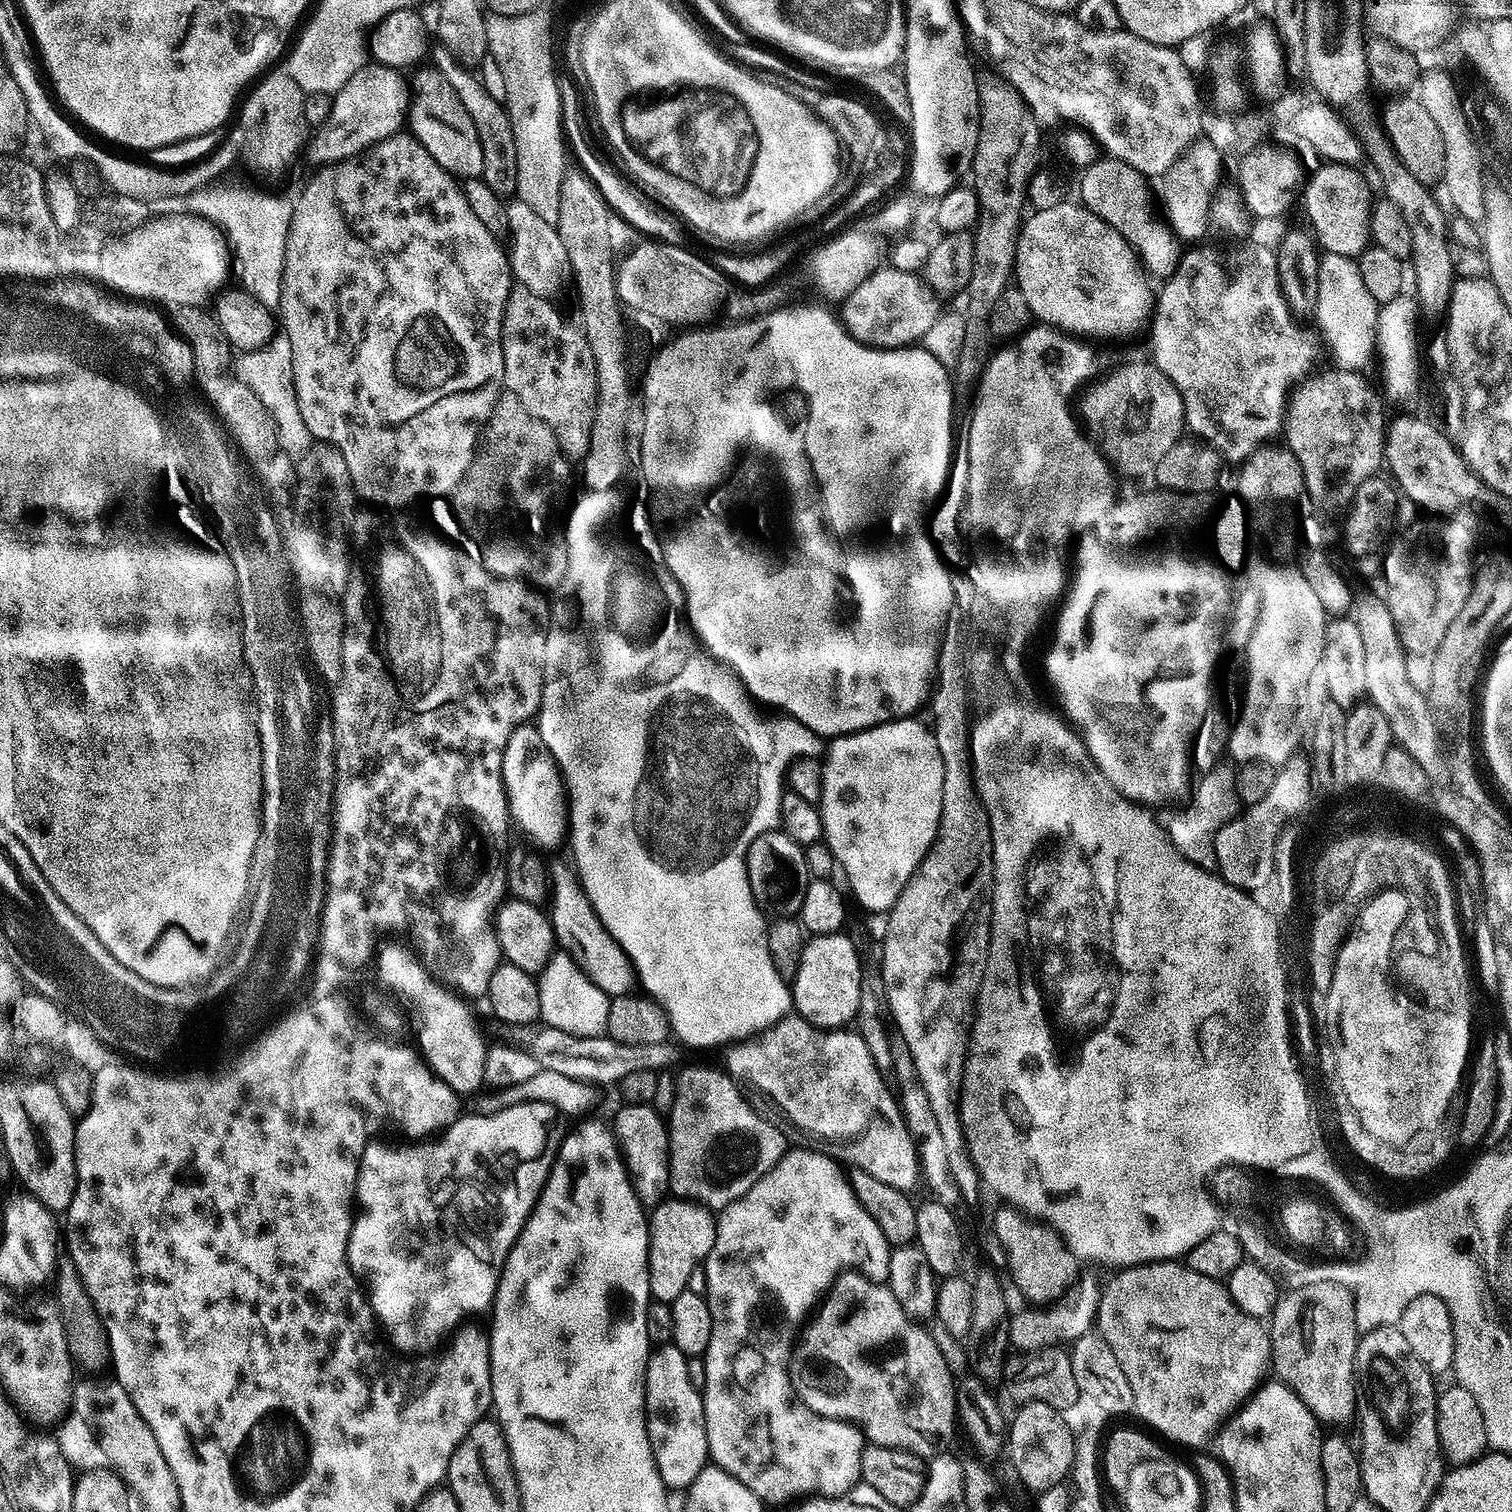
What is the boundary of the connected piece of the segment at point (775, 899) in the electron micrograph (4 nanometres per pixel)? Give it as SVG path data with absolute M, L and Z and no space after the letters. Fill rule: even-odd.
M773 830L758 834L754 842L750 842L750 850L746 858L750 890L756 899L756 905L765 913L775 914L777 917L795 917L802 906L804 891L809 882L806 870L806 858L801 844L794 842L782 830Z

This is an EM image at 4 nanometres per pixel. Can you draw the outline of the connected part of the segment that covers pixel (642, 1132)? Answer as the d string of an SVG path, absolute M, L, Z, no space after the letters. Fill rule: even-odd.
M629 1104L616 1112L614 1135L628 1168L628 1176L640 1203L655 1206L669 1195L668 1187L668 1124L652 1104Z

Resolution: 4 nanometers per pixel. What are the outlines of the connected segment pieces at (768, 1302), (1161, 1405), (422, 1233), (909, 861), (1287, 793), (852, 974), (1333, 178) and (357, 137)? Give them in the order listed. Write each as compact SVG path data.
M789 1147L783 1158L770 1171L762 1174L762 1178L758 1178L758 1182L754 1182L754 1186L750 1186L750 1190L742 1194L742 1198L730 1202L730 1206L719 1209L714 1246L710 1246L710 1254L704 1259L702 1265L702 1276L704 1272L702 1292L708 1297L710 1318L714 1318L714 1330L710 1330L710 1346L706 1346L702 1357L706 1442L711 1463L717 1468L726 1470L726 1474L738 1478L742 1486L750 1486L750 1490L754 1490L754 1494L758 1494L758 1498L763 1500L765 1505L772 1506L780 1503L783 1505L785 1502L805 1497L807 1494L841 1496L849 1492L854 1485L861 1483L860 1463L862 1450L866 1446L864 1435L853 1424L819 1416L817 1412L811 1412L805 1404L801 1404L796 1399L796 1393L792 1391L792 1383L788 1377L788 1358L792 1354L792 1345L798 1336L798 1327L805 1321L806 1315L817 1305L818 1299L827 1292L836 1277L845 1270L855 1270L864 1273L872 1280L887 1281L891 1254L892 1248L888 1239L882 1234L878 1222L874 1222L874 1218L866 1214L862 1202L858 1202L845 1171L841 1171L826 1153L815 1152L812 1148Z
M1180 1260L1133 1264L1131 1268L1120 1268L1117 1273L1109 1284L1103 1285L1095 1327L1106 1338L1126 1373L1126 1382L1130 1382L1130 1391L1134 1393L1135 1415L1140 1415L1149 1424L1147 1427L1165 1441L1185 1444L1191 1450L1203 1449L1204 1443L1217 1435L1224 1421L1265 1379L1264 1371L1269 1371L1272 1359L1268 1328L1238 1310L1221 1281L1190 1270Z
M524 1101L520 1105L510 1106L509 1109L489 1116L471 1115L461 1115L459 1120L453 1122L435 1138L428 1138L423 1142L404 1142L408 1144L400 1144L397 1148L392 1144L370 1142L364 1147L364 1153L359 1158L360 1172L356 1176L356 1200L364 1209L361 1212L359 1209L358 1215L352 1221L348 1239L348 1265L361 1281L366 1282L366 1292L370 1297L372 1311L376 1313L377 1321L382 1325L387 1339L404 1354L428 1354L439 1349L440 1339L448 1335L451 1337L467 1316L472 1316L475 1312L487 1313L491 1309L492 1302L496 1298L500 1272L522 1226L532 1212L532 1207L536 1204L536 1199L540 1196L540 1191L548 1181L548 1171L552 1168L552 1161L556 1158L556 1150L562 1139L562 1131L560 1132L562 1116L554 1106L544 1102Z
M920 718L891 720L849 736L835 737L822 760L824 778L818 805L824 823L822 839L830 846L839 871L844 871L853 898L868 912L884 914L894 906L940 833L942 750L938 750L937 733L931 732L923 719L916 719Z
M1299 758L1294 761L1291 770L1281 767L1276 772L1276 781L1270 786L1270 794L1266 794L1266 798L1262 798L1262 802L1247 805L1246 810L1241 811L1230 822L1223 824L1216 832L1216 836L1212 840L1216 851L1216 868L1225 883L1232 884L1236 889L1250 892L1258 887L1267 888L1273 881L1274 846L1279 831L1288 820L1295 820L1300 816L1299 812L1307 806L1308 799L1312 796L1312 776L1308 773L1308 766L1304 760Z
M835 932L829 936L814 936L805 943L798 962L798 974L790 982L792 1006L795 1015L801 1016L815 1028L840 1030L855 1021L859 1010L859 952L847 934Z
M1321 163L1321 168L1313 174L1312 177L1307 177L1306 183L1302 188L1302 200L1304 196L1304 212L1308 215L1308 220L1311 231L1314 233L1314 239L1324 252L1330 254L1342 254L1359 258L1364 249L1369 247L1370 237L1368 235L1368 218L1372 213L1374 203L1374 195L1368 189L1368 184L1364 181L1364 176L1355 167L1347 164L1329 164Z
M365 62L357 72L332 96L330 118L311 133L306 144L306 156L312 166L336 164L357 156L370 146L396 135L406 124L410 103L410 86L395 68L384 64Z

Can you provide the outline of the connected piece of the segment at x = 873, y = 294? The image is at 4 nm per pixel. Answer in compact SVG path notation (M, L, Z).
M881 266L868 275L866 282L862 282L862 286L855 288L843 300L842 322L856 340L861 340L871 348L906 348L923 341L926 330L930 330L930 326L934 326L934 322L940 320L942 309L936 299L938 299L937 293L926 286L925 281L917 273L898 270L891 266Z

